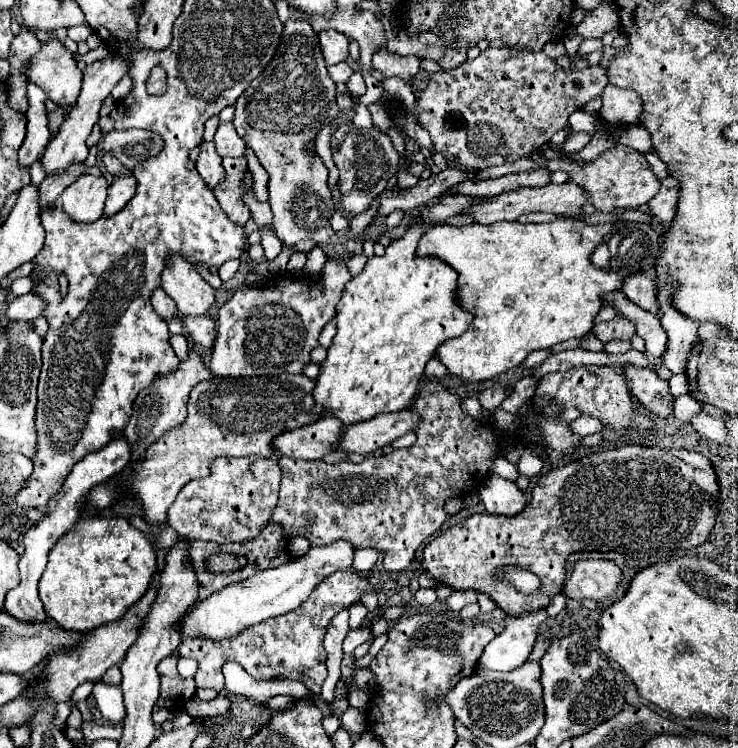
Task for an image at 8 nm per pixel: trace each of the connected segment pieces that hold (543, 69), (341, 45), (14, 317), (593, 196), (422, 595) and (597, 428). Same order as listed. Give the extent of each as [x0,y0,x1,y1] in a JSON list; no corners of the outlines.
[[416,47,608,171],[320,29,350,65],[6,293,46,321],[548,145,660,213],[414,589,436,607],[570,415,604,437]]

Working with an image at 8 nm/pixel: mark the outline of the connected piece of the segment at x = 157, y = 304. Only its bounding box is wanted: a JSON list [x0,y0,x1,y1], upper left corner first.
[152,287,178,319]

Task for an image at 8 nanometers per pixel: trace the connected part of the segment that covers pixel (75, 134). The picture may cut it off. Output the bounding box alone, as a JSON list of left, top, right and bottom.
[42,53,128,173]

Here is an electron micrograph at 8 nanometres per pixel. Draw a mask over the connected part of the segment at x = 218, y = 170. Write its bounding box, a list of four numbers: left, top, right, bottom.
[196,143,224,189]

